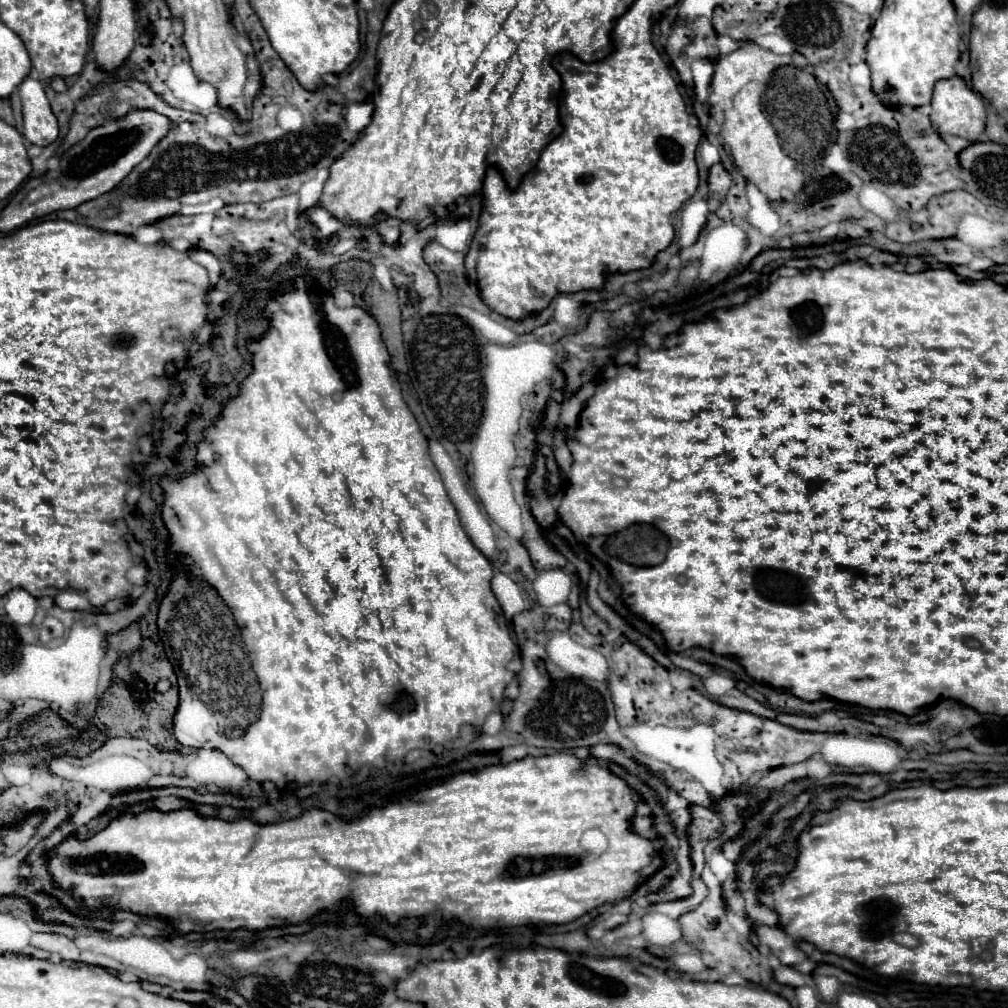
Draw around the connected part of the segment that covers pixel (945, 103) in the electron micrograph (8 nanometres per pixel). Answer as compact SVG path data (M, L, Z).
M950 77L950 79L938 81L934 85L930 121L934 125L938 125L940 133L958 135L958 137L964 137L970 143L974 143L984 133L984 123L986 123L986 105L984 105L984 99L980 97L980 93L972 91L962 77Z

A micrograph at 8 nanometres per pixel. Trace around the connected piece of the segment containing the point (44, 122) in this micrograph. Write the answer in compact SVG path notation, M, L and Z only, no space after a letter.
M26 77L18 85L18 99L22 105L24 119L24 137L40 147L50 145L58 137L58 121L50 109L42 85L44 83L32 77Z

